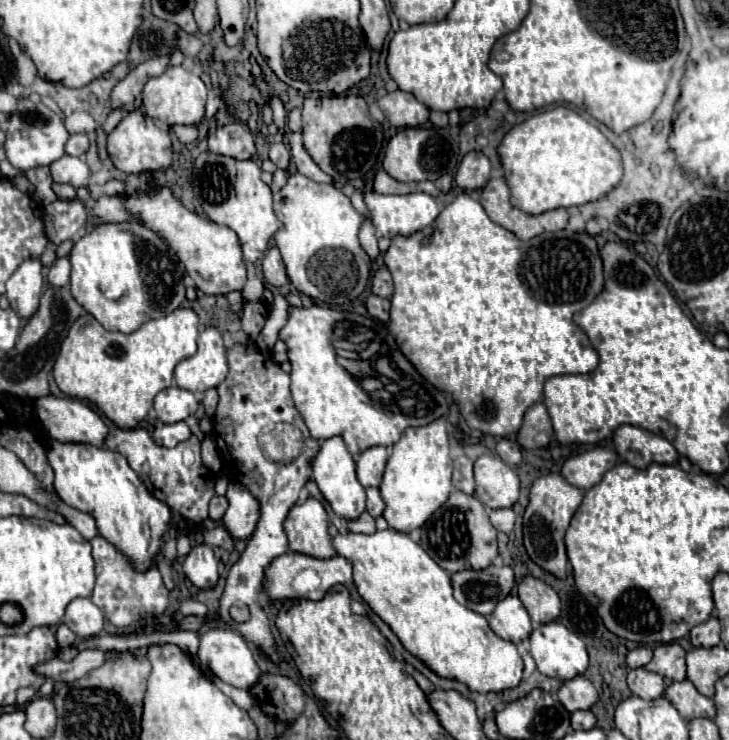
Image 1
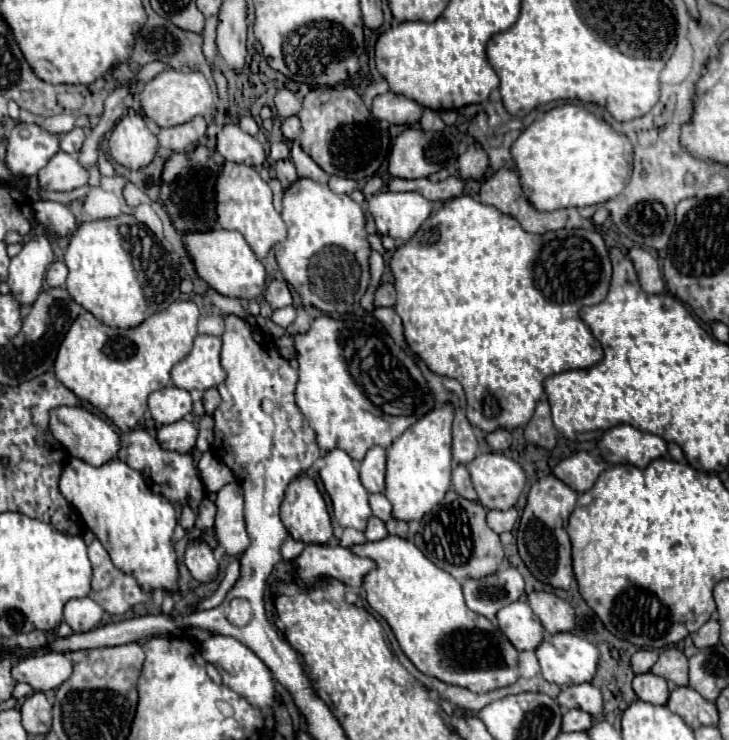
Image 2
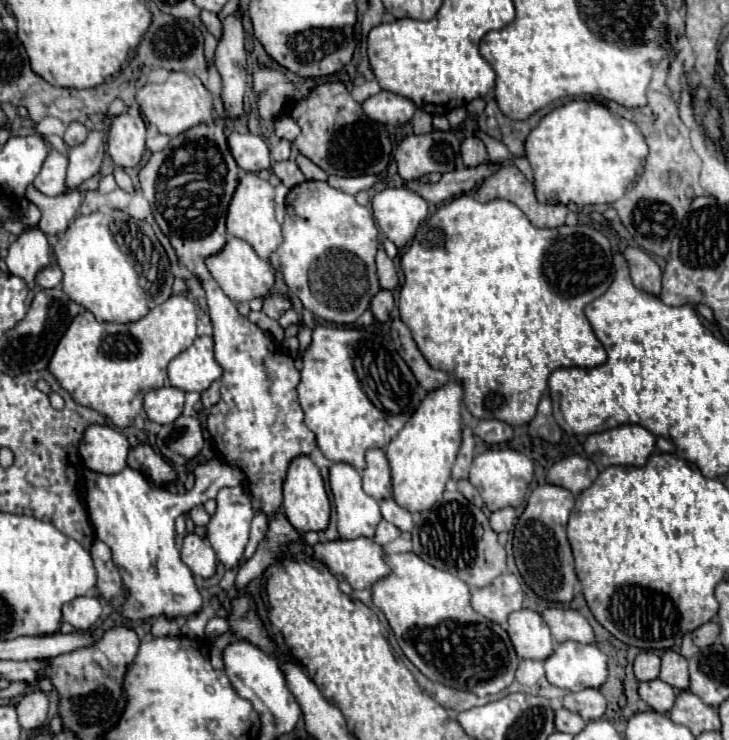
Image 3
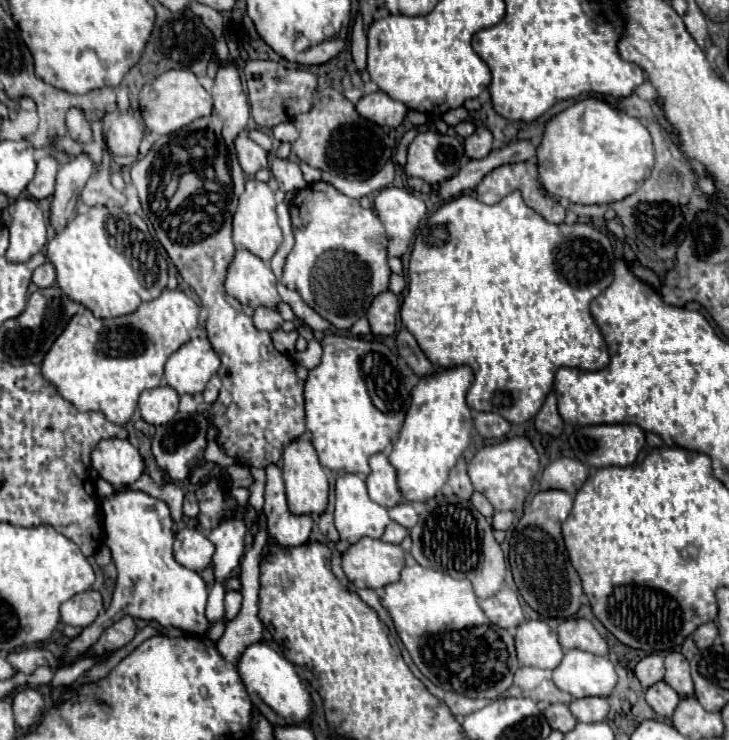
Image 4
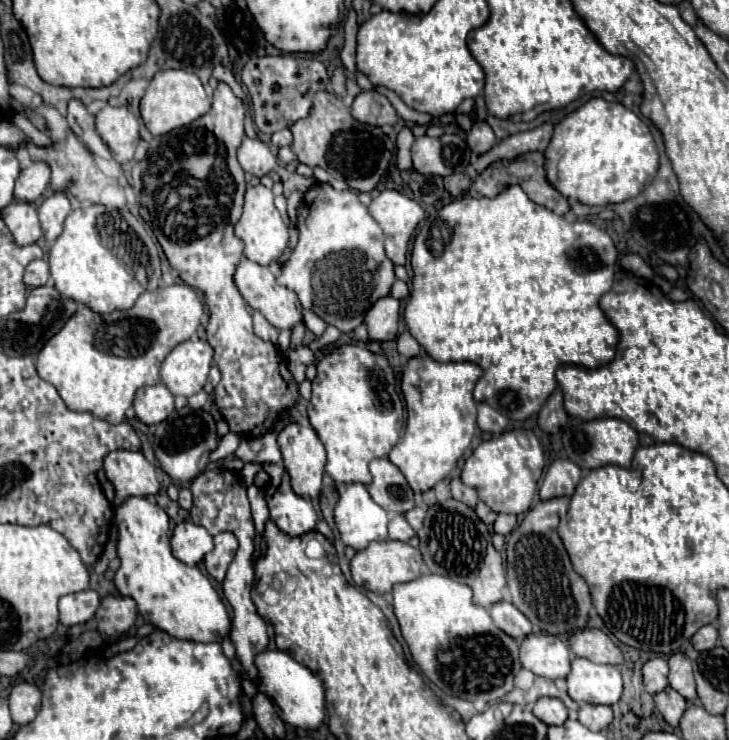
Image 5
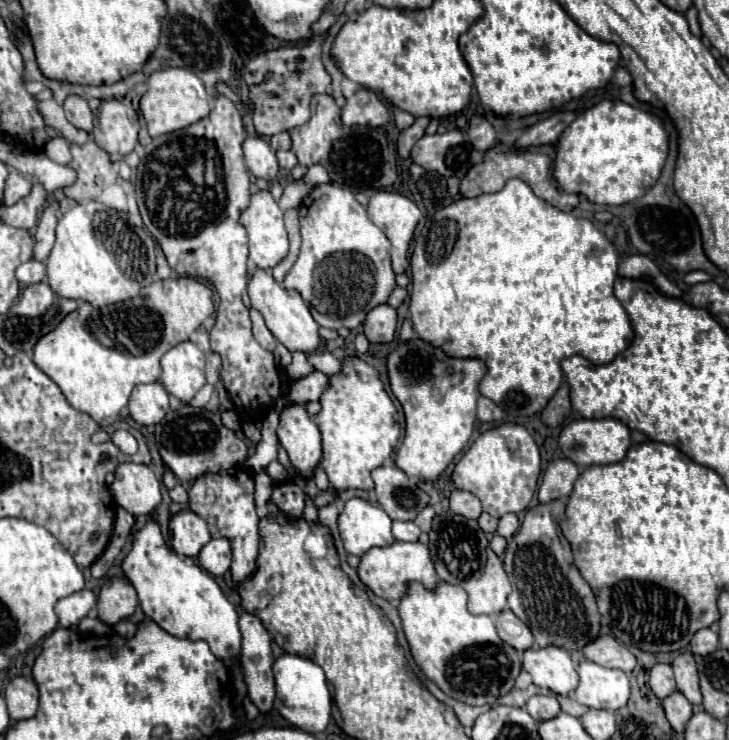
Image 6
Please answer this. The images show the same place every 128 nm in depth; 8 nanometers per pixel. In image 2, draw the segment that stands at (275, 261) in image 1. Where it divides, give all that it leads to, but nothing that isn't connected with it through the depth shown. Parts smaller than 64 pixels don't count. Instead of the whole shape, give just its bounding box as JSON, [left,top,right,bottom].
[264,280,292,310]

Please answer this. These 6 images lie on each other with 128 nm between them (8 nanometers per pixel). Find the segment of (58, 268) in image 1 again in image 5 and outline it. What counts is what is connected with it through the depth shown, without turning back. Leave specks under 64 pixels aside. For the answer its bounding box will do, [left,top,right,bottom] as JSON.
[24,260,50,286]

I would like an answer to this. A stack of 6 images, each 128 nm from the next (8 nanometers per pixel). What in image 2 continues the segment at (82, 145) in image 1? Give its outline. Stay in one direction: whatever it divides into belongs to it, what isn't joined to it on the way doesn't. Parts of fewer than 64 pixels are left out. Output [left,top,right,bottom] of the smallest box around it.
[60,128,86,156]

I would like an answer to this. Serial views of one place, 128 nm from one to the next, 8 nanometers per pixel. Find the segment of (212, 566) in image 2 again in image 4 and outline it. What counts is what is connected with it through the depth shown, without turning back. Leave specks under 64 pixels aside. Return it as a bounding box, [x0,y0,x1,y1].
[174,528,214,572]

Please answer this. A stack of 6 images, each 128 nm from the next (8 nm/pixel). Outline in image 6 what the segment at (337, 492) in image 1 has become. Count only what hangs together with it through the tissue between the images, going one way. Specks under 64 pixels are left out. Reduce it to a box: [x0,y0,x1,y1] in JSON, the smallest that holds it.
[338,498,394,556]

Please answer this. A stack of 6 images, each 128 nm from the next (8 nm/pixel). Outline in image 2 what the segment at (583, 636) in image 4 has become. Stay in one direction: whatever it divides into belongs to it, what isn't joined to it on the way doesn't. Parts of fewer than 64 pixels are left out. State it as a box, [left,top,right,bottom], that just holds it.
[528,592,576,634]

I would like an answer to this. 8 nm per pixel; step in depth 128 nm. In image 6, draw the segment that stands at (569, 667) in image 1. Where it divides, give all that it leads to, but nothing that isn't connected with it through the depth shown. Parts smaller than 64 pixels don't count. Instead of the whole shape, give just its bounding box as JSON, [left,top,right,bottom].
[574,660,630,710]

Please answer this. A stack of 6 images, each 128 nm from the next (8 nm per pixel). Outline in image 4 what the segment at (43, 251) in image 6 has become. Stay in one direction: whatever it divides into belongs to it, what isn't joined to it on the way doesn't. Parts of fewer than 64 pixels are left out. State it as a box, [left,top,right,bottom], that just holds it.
[50,154,92,230]

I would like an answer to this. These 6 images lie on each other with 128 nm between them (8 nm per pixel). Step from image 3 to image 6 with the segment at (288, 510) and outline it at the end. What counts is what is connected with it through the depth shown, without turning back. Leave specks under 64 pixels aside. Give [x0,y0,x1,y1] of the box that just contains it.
[278,404,320,476]

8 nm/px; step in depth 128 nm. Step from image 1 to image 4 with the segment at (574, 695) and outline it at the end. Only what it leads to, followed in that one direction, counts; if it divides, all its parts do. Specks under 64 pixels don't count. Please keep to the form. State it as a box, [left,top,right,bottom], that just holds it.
[570,698,610,722]

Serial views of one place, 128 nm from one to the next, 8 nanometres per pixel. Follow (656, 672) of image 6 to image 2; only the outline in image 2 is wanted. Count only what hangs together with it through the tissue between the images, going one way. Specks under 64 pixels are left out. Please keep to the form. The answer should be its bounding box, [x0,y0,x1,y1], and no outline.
[632,650,658,674]

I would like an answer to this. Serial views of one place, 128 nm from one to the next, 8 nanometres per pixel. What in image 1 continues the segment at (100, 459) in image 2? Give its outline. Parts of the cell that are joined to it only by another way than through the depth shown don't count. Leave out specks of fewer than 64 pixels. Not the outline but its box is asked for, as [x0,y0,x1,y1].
[34,396,108,448]

